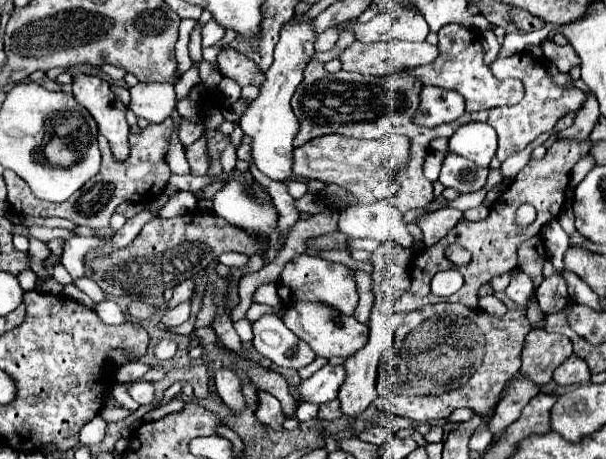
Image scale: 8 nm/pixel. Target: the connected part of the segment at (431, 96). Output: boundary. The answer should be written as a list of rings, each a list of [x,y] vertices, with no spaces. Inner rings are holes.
[[[424,86],[420,92],[420,106],[416,110],[414,122],[420,126],[434,128],[440,124],[450,124],[464,114],[464,98],[452,90]]]

